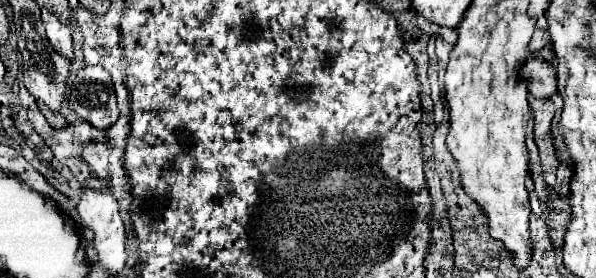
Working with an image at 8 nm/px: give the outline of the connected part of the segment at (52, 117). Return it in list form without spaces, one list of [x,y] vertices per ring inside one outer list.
[[[39,104],[39,110],[45,114],[47,122],[53,126],[53,128],[63,128],[67,124],[67,120],[61,116],[61,112],[53,112],[53,110],[45,110],[47,106],[45,104]]]

